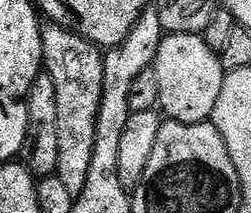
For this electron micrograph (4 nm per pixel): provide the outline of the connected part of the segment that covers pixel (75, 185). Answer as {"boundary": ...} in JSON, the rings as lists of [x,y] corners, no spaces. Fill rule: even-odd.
{"boundary":[[[50,23],[42,26],[43,69],[57,87],[57,176],[65,183],[65,191],[78,197],[89,179],[89,163],[93,163],[95,128],[103,94],[103,58],[100,46],[79,37],[70,29]]]}

